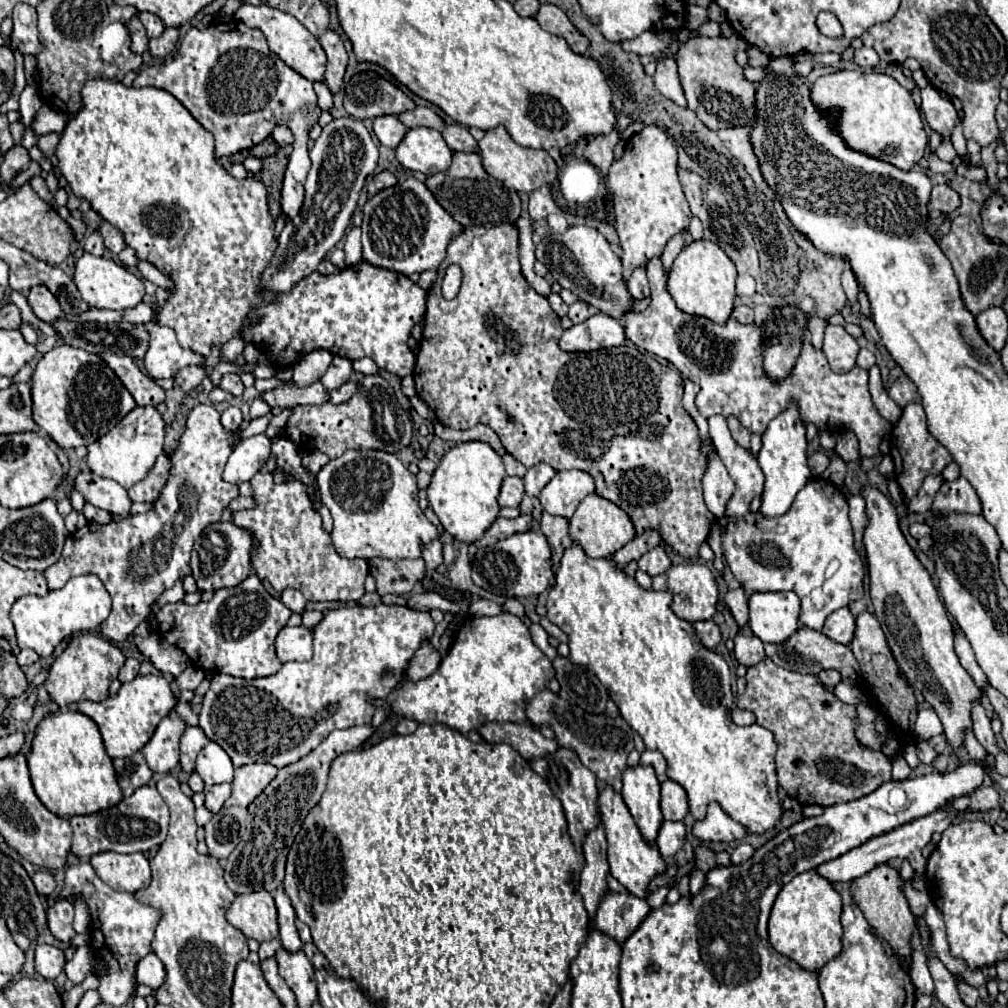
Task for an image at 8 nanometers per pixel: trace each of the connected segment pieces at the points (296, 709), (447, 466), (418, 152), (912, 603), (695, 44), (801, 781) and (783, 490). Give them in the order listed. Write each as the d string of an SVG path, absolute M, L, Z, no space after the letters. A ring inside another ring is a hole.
M353 606L353 608L337 608L337 610L329 610L323 620L313 628L313 658L309 662L295 662L295 664L283 664L283 668L267 678L253 678L253 680L245 680L245 678L235 678L229 674L215 674L215 678L211 680L211 688L207 690L205 698L203 698L203 708L199 714L199 726L205 730L207 738L217 742L233 760L233 766L243 766L243 764L251 764L251 762L259 762L259 758L267 764L273 764L277 768L283 768L287 764L293 764L297 760L301 760L303 756L307 756L311 750L315 750L323 738L327 738L333 730L341 730L341 728L351 728L351 726L361 726L361 724L369 724L371 716L375 712L375 706L369 702L371 698L385 698L389 692L395 690L395 686L401 676L403 670L407 668L407 662L411 660L413 652L419 648L423 638L431 638L435 630L435 622L431 618L429 612L419 612L407 606L375 606L375 608L361 608L361 606ZM383 670L389 670L391 676L383 678Z
M461 442L453 446L439 462L427 490L429 506L439 516L441 526L459 542L473 544L499 516L499 488L505 468L495 450L485 442Z
M413 128L405 134L397 146L397 160L409 168L427 176L445 172L451 166L453 152L447 148L441 132L431 128Z
M865 488L863 498L867 500L869 518L863 544L867 552L875 616L885 632L899 668L905 672L911 686L915 686L925 696L925 702L931 704L943 722L947 744L957 750L965 740L963 732L971 728L971 706L973 702L981 700L983 694L969 672L959 664L954 649L953 626L947 618L945 606L939 600L929 572L917 560L905 536L901 534L893 504L875 488Z
M733 34L731 38L709 38L697 36L679 44L675 52L675 62L679 68L679 80L685 90L689 110L711 130L721 130L723 126L751 126L755 118L755 84L743 78L743 68L735 62L735 52L745 48L747 42Z
M769 658L751 666L745 674L747 690L739 696L737 706L751 710L757 716L757 724L769 728L775 734L779 744L775 762L777 762L777 778L779 786L787 790L791 798L795 798L801 806L819 804L819 806L833 806L841 802L849 802L861 796L871 794L881 784L891 780L891 760L883 752L875 752L873 748L863 748L855 738L857 716L855 706L841 702L833 692L829 692L817 676L799 674L785 670L773 664Z
M791 404L785 412L769 422L769 428L763 434L763 448L757 456L757 462L765 474L765 488L761 494L761 508L759 514L767 518L783 516L797 492L809 482L811 470L807 466L807 438L805 438L805 424L799 420L797 406Z

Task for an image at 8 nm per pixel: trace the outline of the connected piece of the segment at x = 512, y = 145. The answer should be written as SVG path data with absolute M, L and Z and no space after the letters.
M497 126L489 132L485 132L485 136L479 140L479 148L481 148L481 158L483 158L485 170L491 176L495 176L509 190L533 192L545 184L551 184L557 178L559 168L557 168L555 160L545 150L531 150L531 148L523 148L517 142L513 142L513 138L505 130L505 126Z

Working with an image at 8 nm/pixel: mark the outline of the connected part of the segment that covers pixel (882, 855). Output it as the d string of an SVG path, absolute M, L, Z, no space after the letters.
M937 810L931 816L923 816L919 820L913 820L911 824L903 824L883 836L875 836L875 838L867 840L865 844L849 850L847 854L821 864L815 872L819 872L819 876L823 876L829 882L851 882L851 880L867 874L869 870L873 870L875 866L885 864L891 858L907 858L917 872L925 872L927 860L921 856L921 850L923 850L923 846L927 846L931 842L933 832L943 832L943 824L951 824L951 816L945 810Z

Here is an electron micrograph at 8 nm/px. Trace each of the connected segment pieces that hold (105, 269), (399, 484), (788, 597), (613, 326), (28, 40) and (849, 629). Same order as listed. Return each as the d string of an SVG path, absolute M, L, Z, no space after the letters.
M83 254L75 264L75 284L83 296L83 300L93 308L107 308L107 310L125 310L135 308L143 296L145 286L141 278L137 278L127 268L115 264L109 258L95 258L91 254Z
M347 450L321 468L317 482L321 498L333 516L333 546L343 558L419 558L421 548L437 538L437 528L419 508L415 474L395 454Z
M755 592L749 596L749 628L765 644L779 644L799 630L801 600L795 592Z
M595 314L581 324L563 332L559 346L565 352L591 352L599 348L613 348L625 342L625 332L619 320Z
M17 4L13 9L13 36L11 44L23 54L39 54L43 44L37 30L37 12L29 4Z
M847 606L835 610L827 618L827 622L823 626L823 634L833 638L835 642L849 644L853 640L853 634L855 634L855 614Z

